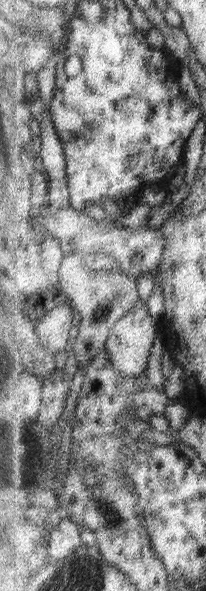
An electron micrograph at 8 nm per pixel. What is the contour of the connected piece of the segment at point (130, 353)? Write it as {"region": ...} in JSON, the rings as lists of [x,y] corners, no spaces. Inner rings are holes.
{"region":[[[145,300],[139,301],[134,309],[131,309],[116,326],[113,326],[105,348],[109,351],[109,359],[113,361],[113,367],[121,371],[121,375],[141,377],[141,373],[149,368],[149,357],[153,352],[159,324],[155,323],[153,316],[149,314]]]}

